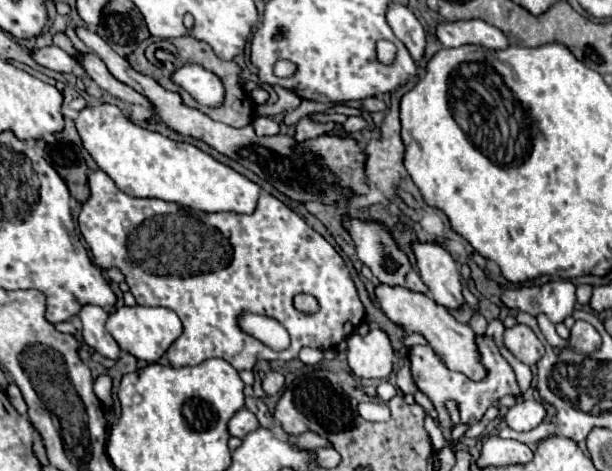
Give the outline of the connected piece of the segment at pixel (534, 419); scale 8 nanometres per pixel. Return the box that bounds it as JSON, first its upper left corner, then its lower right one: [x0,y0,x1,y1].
[505,400,545,432]

